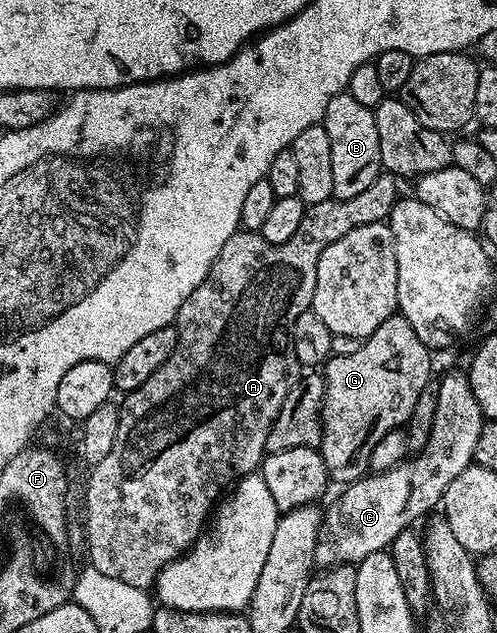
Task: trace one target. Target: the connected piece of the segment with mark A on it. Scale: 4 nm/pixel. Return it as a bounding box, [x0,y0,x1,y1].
[86,173,400,589]

